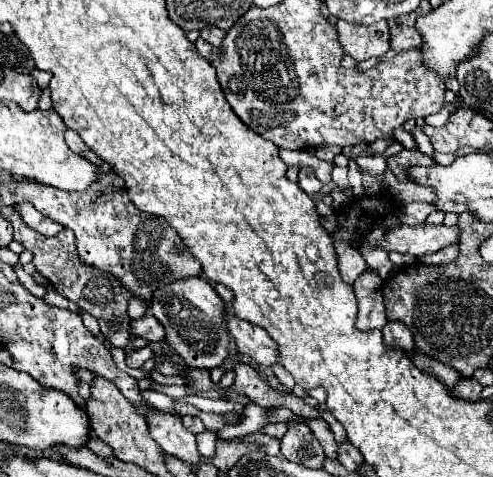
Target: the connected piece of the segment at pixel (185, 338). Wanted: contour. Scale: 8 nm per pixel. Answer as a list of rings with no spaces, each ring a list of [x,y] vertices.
[[[179,279],[167,287],[157,289],[149,313],[153,313],[153,317],[163,325],[165,343],[169,345],[169,349],[183,357],[189,367],[215,369],[227,361],[231,335],[225,329],[225,305],[205,279]]]

